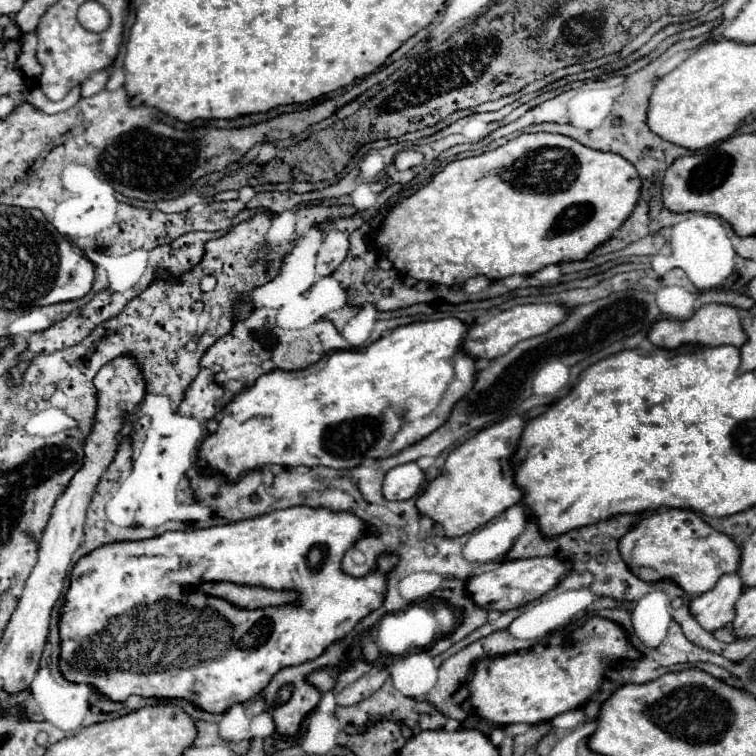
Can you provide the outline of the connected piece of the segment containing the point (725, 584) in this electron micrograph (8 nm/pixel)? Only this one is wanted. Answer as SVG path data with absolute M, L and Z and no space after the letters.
M739 573L723 575L717 585L691 603L691 613L707 631L717 631L735 619L735 603L743 593Z

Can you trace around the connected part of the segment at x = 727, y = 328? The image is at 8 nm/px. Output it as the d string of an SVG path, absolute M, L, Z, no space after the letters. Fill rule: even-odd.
M709 303L703 305L691 319L685 321L673 321L673 319L663 319L657 321L651 331L649 331L649 341L657 347L663 349L677 349L681 345L707 345L707 347L715 347L715 345L735 345L741 347L747 341L747 335L741 327L741 309L739 307L731 307L731 305L721 305L721 303Z

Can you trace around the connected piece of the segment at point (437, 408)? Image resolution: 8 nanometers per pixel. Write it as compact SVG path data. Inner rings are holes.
M445 317L445 319L437 319L437 321L415 321L415 323L401 325L393 331L389 331L389 335L379 337L377 341L373 341L365 349L359 349L359 351L331 351L307 369L299 369L299 371L275 369L271 373L261 375L251 387L247 387L245 391L241 391L239 395L235 395L227 403L227 407L223 409L223 419L217 423L217 429L203 441L199 457L207 461L205 471L207 473L223 473L231 481L235 481L243 473L247 473L251 469L265 467L265 465L281 465L281 467L299 467L299 465L319 467L319 465L325 465L325 467L333 467L333 469L353 469L353 467L361 465L363 459L367 459L367 457L387 459L387 457L407 449L407 445L419 443L423 437L429 437L435 429L439 429L439 425L443 425L449 419L451 409L455 407L455 403L461 401L473 389L473 383L475 383L475 377L477 377L477 369L475 369L477 359L463 351L463 341L465 341L469 329L471 329L471 325L457 319L457 317Z

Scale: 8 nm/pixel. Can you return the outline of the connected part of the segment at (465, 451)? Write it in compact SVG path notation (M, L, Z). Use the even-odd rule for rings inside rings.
M513 415L495 425L481 429L475 437L459 445L449 457L437 479L433 479L425 493L417 497L417 509L441 525L447 537L459 537L489 523L493 517L523 499L523 491L515 483L515 473L505 473L501 459L511 459L517 451L525 417Z

